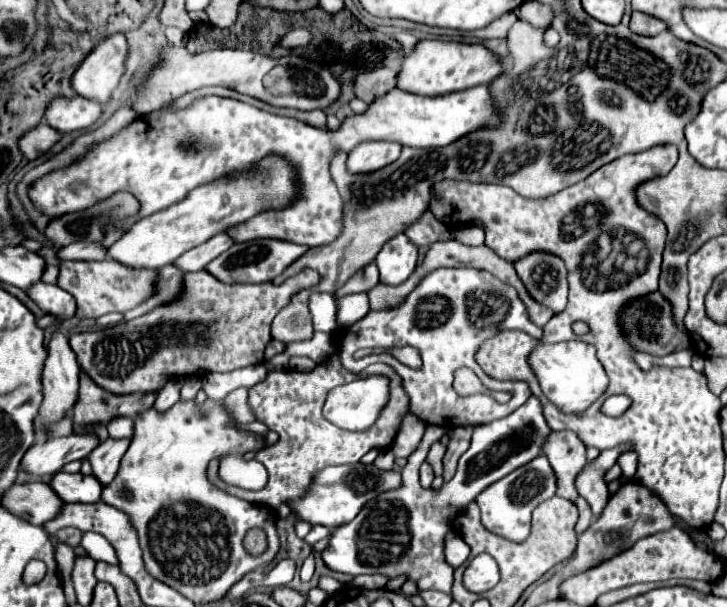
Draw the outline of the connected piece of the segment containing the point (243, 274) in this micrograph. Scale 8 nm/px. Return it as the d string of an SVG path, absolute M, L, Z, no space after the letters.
M255 239L247 243L235 243L225 253L215 257L205 271L213 273L217 281L233 285L233 283L267 283L273 281L277 275L281 275L289 263L293 263L297 257L301 257L309 247L295 245L289 241L277 241L277 239Z

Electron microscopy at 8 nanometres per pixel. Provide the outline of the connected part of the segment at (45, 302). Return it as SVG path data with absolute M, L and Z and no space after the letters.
M39 281L37 285L29 287L25 293L45 313L55 317L55 325L57 325L57 321L63 323L63 321L67 321L67 319L71 319L75 315L75 301L73 301L73 297L69 297L69 293L65 293L57 285L49 285L49 283Z

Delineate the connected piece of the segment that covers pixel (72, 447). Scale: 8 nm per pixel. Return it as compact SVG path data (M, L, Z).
M69 435L37 443L25 453L23 469L37 477L55 475L67 463L85 459L97 447L95 435Z

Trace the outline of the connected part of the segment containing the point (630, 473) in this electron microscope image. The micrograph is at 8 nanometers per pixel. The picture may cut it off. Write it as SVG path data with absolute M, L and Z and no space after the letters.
M633 451L631 453L623 453L617 463L623 469L623 477L627 477L627 479L635 477L635 471L637 471L637 453L633 453Z

